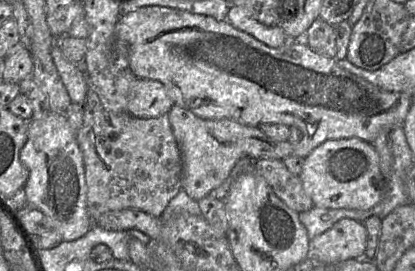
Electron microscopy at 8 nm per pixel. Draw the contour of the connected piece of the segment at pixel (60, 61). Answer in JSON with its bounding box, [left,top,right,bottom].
[51,45,87,105]

